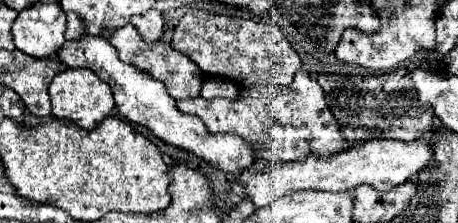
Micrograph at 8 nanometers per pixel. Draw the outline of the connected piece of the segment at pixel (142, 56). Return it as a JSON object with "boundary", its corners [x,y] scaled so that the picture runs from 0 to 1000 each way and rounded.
{"boundary":[[[273,112],[255,139],[247,139],[238,193],[255,220],[260,238],[260,265],[277,291],[290,291],[299,300],[303,318],[312,327],[325,327],[334,354],[352,363],[360,390],[365,390],[365,417],[391,453],[391,444],[413,444],[413,435],[434,435],[439,426],[439,381],[448,363],[448,336],[443,318],[400,238],[386,238],[369,193],[360,184],[347,184],[338,202],[321,202],[312,193],[312,175],[303,166],[299,130],[290,112]]]}

